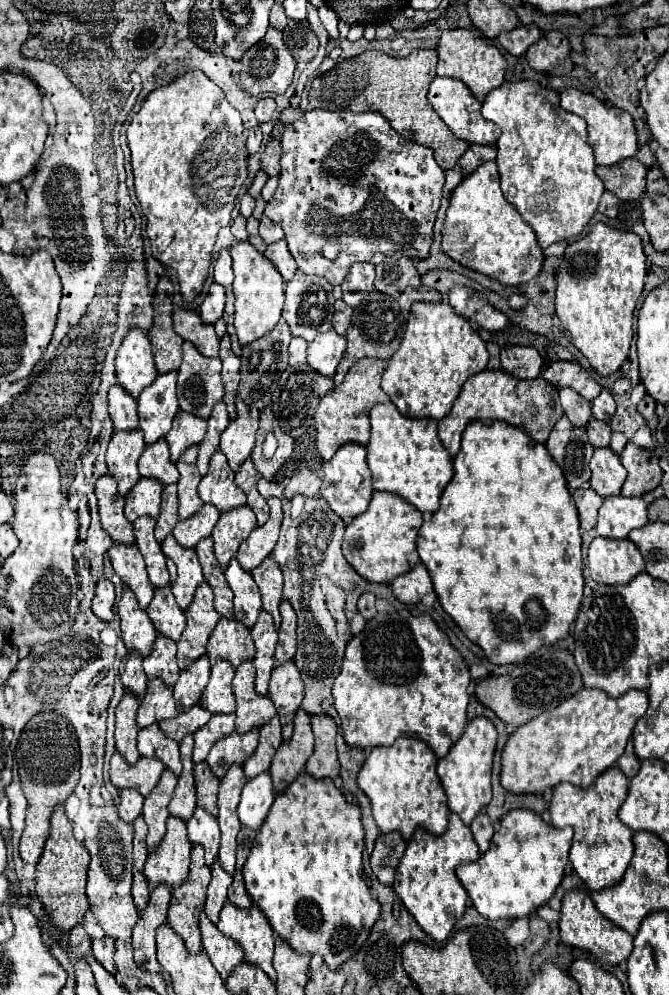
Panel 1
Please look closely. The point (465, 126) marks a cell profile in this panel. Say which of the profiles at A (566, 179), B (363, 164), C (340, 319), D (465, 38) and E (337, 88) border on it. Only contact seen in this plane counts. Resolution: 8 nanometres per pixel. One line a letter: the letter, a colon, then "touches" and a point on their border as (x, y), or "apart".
A: touches (492, 122)
B: apart
C: apart
D: touches (463, 83)
E: touches (440, 117)

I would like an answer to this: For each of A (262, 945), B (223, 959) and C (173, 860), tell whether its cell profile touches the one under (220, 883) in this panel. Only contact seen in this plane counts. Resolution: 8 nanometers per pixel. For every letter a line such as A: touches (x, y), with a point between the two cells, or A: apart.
A: touches (220, 911)
B: touches (209, 918)
C: apart

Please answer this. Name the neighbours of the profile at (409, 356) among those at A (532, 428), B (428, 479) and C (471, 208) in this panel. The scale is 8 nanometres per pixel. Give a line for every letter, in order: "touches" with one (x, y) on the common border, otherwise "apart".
A: touches (459, 392)
B: touches (408, 415)
C: apart

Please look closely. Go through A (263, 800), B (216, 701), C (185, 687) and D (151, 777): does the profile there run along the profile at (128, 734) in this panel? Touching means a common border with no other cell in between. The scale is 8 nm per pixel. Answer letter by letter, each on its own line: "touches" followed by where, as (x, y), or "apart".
A: apart
B: apart
C: apart
D: touches (125, 758)

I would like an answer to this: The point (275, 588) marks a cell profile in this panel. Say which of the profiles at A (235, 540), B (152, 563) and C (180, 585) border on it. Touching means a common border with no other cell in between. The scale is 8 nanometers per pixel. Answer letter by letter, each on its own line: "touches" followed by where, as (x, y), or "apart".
A: apart
B: apart
C: apart

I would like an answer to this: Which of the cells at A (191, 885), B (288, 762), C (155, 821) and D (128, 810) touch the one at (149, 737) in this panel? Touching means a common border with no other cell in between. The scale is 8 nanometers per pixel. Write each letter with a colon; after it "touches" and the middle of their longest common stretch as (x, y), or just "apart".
A: apart
B: apart
C: touches (172, 771)
D: apart

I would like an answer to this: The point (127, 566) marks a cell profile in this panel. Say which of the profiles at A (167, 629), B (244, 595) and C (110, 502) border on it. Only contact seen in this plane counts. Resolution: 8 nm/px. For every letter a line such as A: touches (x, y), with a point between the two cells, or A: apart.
A: touches (151, 598)
B: apart
C: touches (123, 543)

